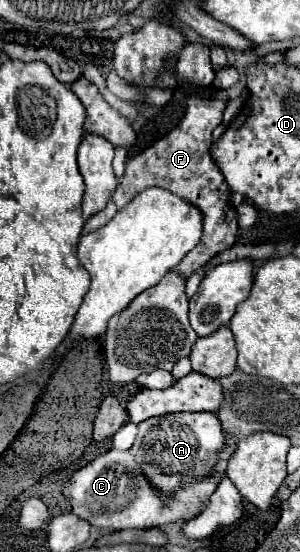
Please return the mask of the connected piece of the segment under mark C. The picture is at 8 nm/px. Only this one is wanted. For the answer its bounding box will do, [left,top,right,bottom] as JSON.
[65,440,235,530]

